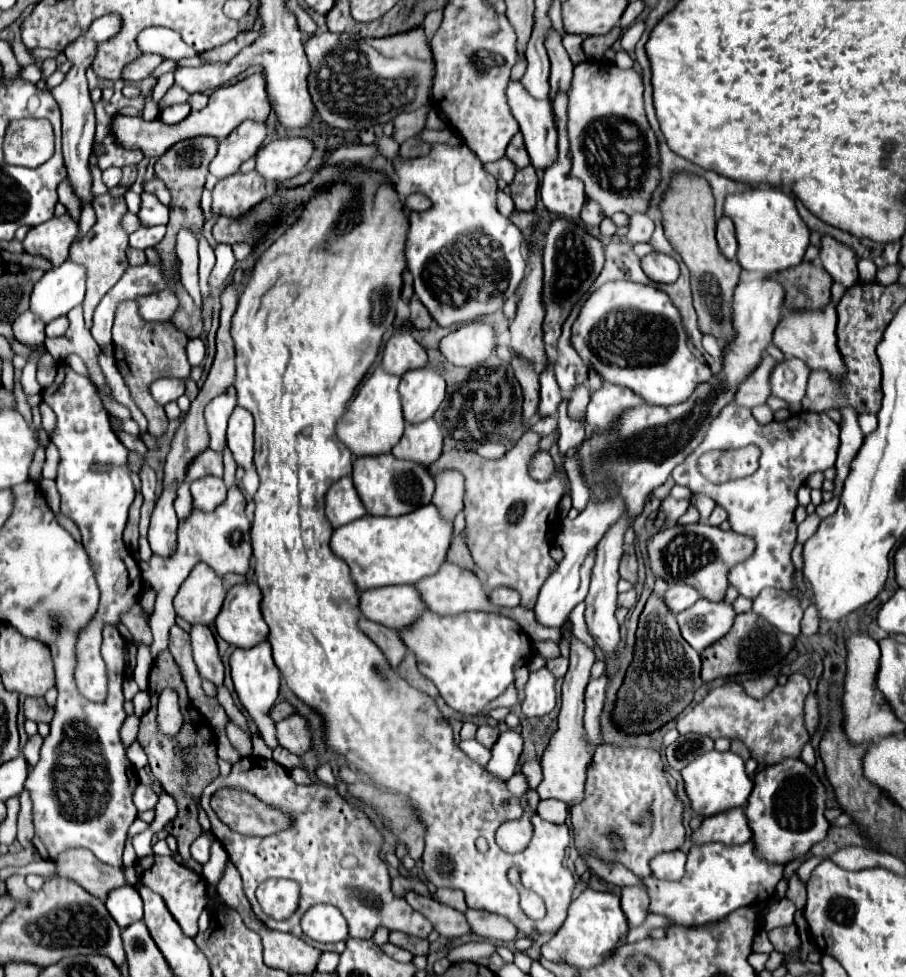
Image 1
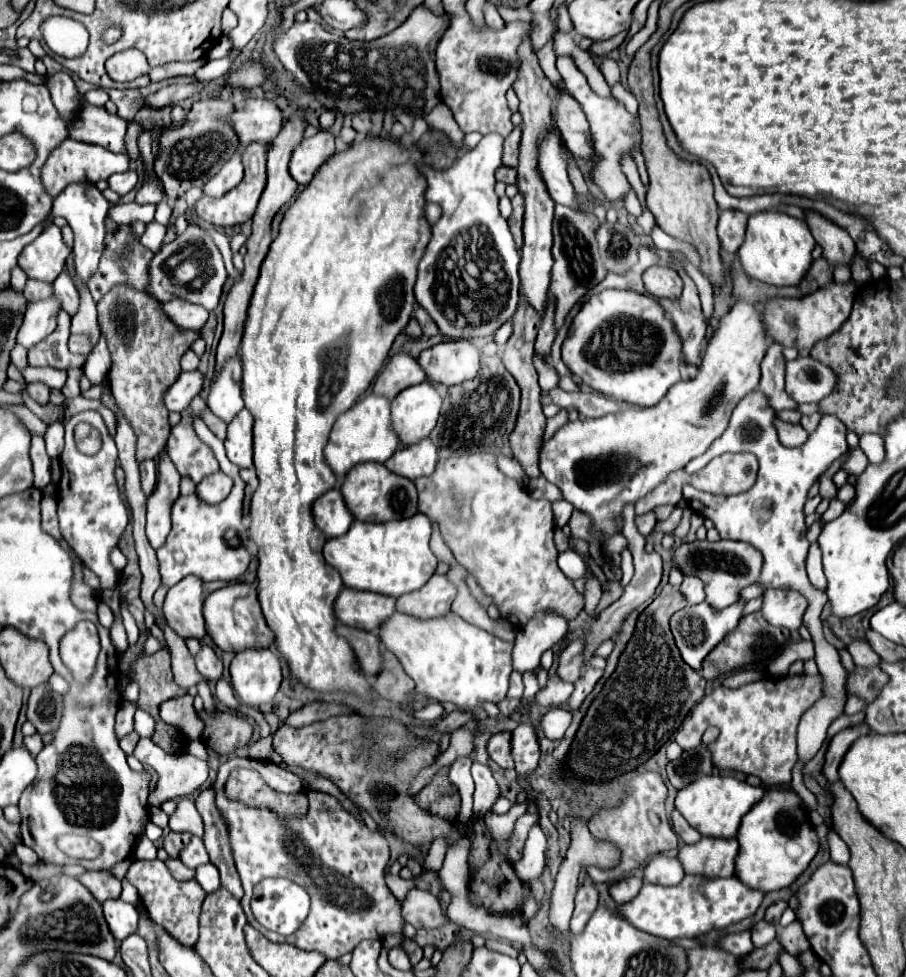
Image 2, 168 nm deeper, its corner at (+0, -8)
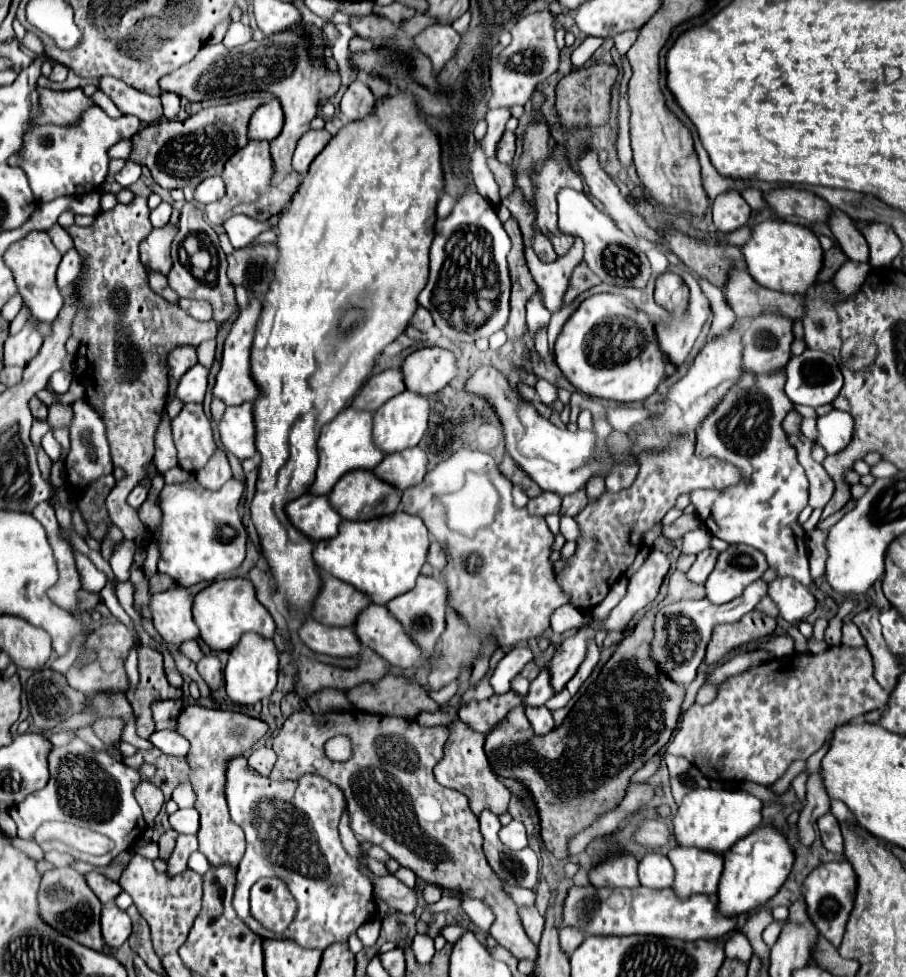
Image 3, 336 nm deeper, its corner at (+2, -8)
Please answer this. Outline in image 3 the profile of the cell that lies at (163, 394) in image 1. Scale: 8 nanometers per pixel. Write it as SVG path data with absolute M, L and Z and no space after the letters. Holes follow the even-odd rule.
M201 364L189 368L175 388L175 398L181 402L203 402L207 390L207 374L209 370Z

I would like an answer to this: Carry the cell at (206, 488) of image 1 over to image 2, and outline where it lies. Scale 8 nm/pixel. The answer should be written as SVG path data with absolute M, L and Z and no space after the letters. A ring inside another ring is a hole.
M213 472L211 476L205 476L197 484L197 496L207 504L217 504L225 500L231 488L233 488L233 480L225 472Z

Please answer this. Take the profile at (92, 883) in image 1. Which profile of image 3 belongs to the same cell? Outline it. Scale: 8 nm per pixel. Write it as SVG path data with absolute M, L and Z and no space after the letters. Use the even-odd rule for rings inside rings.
M89 872L89 874L85 874L85 880L87 880L89 888L95 892L95 896L97 896L103 904L115 900L117 894L121 892L121 886L119 886L115 880L111 880L111 878L107 878L107 876L99 874L99 872Z

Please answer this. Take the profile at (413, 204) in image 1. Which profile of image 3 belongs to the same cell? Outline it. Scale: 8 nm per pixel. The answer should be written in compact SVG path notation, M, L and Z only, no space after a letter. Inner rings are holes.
M441 194L439 204L437 204L437 218L445 218L445 216L449 216L453 204L455 204L455 198L451 198L449 194Z

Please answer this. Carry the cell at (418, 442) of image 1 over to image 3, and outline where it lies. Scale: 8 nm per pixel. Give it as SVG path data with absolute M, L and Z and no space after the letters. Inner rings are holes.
M415 446L403 452L387 454L385 460L373 470L381 480L393 484L397 490L405 490L409 486L419 484L427 474L427 456L425 452Z

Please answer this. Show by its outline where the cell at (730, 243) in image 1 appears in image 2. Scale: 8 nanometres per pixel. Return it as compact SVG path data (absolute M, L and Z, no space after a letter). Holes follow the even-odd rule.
M721 212L717 222L717 236L727 252L735 252L743 244L749 214L745 212Z

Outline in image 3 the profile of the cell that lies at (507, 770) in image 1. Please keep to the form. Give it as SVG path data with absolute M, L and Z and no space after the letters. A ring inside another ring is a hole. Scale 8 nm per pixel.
M527 706L525 712L527 712L527 720L531 722L535 736L545 736L553 730L551 712L545 706Z

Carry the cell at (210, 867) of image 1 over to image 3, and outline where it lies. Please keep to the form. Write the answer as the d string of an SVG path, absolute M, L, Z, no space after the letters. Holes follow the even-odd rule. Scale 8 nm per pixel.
M185 808L177 810L175 814L169 816L171 828L177 830L179 834L197 834L199 830L199 812L195 808Z

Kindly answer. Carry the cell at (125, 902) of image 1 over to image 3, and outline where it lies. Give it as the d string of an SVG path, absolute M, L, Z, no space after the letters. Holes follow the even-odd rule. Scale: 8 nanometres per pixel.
M105 904L103 914L101 914L101 932L105 944L119 948L133 932L131 918L125 910L117 908L117 904Z

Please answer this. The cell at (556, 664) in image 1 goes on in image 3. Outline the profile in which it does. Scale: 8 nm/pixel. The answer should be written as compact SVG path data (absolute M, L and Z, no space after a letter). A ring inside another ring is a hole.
M563 688L563 690L561 690L561 692L557 692L551 700L547 700L547 704L545 704L545 706L547 706L549 710L557 710L557 708L564 707L565 704L569 702L569 698L571 698L571 696L569 696L567 688Z

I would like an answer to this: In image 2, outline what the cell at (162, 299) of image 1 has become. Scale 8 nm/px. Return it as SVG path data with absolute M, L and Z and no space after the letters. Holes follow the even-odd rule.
M187 300L165 302L163 310L179 328L189 328L189 330L201 330L209 318L209 312L203 306L191 304Z

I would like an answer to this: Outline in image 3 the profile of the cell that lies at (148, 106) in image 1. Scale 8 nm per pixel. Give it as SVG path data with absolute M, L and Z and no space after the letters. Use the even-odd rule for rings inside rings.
M121 140L121 142L117 142L111 150L109 150L109 156L111 158L123 158L123 160L127 160L129 158L129 154L131 154L131 140Z

